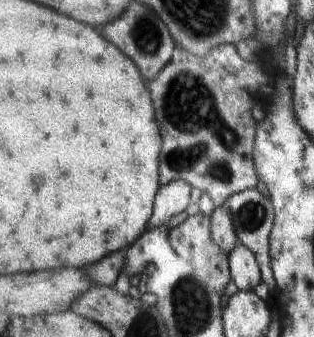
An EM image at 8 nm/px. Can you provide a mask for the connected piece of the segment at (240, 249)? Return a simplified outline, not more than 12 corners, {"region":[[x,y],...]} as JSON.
{"region":[[239,243],[230,259],[240,290],[255,291],[264,282],[262,264]]}

